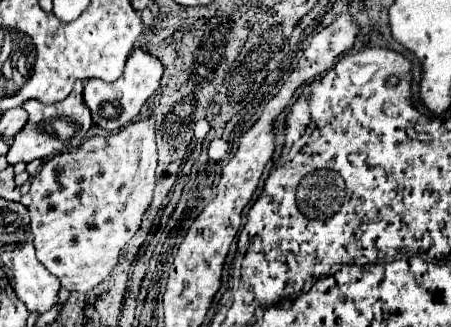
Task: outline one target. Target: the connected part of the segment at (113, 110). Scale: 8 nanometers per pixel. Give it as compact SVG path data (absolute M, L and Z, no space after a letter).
M136 48L128 56L124 74L118 80L110 82L110 84L104 82L104 80L96 80L96 78L86 80L84 82L84 102L86 102L86 106L92 112L92 122L96 126L108 130L108 132L122 128L126 122L130 122L140 112L140 108L144 106L144 102L154 94L154 90L160 84L162 70L164 68L162 68L162 64L160 64L158 58L154 58L152 54Z

